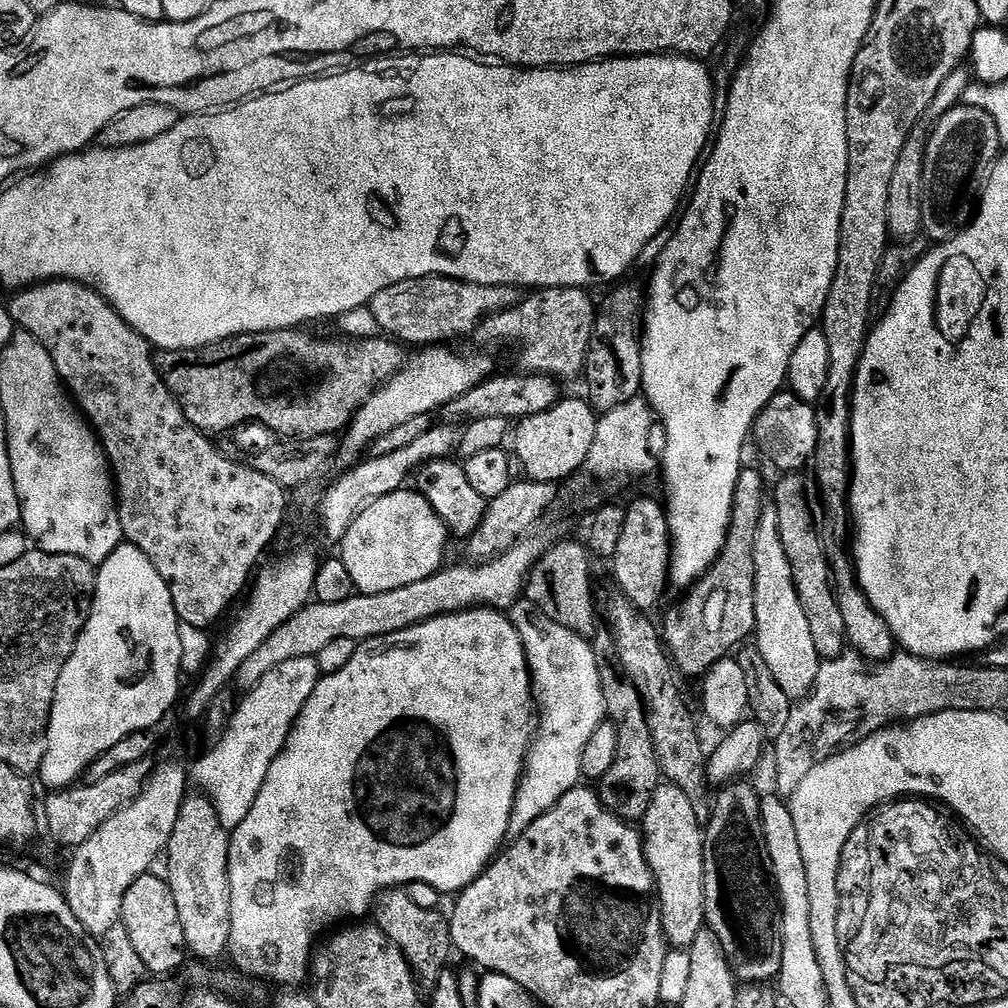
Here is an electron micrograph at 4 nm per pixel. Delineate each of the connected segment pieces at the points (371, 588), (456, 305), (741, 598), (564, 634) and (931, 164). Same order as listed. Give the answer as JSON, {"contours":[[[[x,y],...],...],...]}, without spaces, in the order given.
{"contours":[[[[401,490],[378,498],[358,514],[350,530],[346,530],[344,539],[339,541],[338,556],[344,561],[346,570],[350,570],[357,593],[386,594],[386,590],[422,582],[422,578],[430,578],[439,572],[445,563],[448,540],[448,528],[442,518],[434,514],[434,506],[426,502],[422,493]]],[[[423,276],[386,286],[370,305],[381,333],[401,345],[440,346],[459,336],[471,337],[480,321],[495,312],[505,312],[522,299],[521,289],[510,286],[478,286],[445,276]]],[[[749,466],[741,467],[738,484],[734,486],[732,517],[726,534],[726,542],[720,551],[720,557],[710,566],[705,576],[700,577],[691,588],[687,589],[684,601],[680,604],[680,613],[676,617],[668,616],[662,620],[664,647],[668,650],[673,664],[680,671],[681,677],[696,676],[703,678],[719,660],[731,657],[745,643],[744,640],[756,630],[754,614],[754,538],[758,535],[758,522],[766,507],[764,501],[764,480]]],[[[526,598],[517,600],[510,609],[510,619],[526,650],[528,669],[532,675],[534,708],[538,713],[538,723],[528,745],[528,755],[524,757],[524,773],[520,775],[508,823],[508,836],[515,838],[542,818],[542,814],[546,814],[546,810],[562,798],[562,794],[581,783],[582,750],[586,742],[590,742],[594,730],[605,723],[606,715],[598,662],[591,643],[585,637],[574,634],[574,630],[558,626],[554,618],[542,614],[542,610]]],[[[961,102],[955,108],[950,109],[941,120],[935,121],[926,146],[924,193],[922,194],[923,231],[929,241],[952,240],[972,223],[984,185],[988,183],[988,175],[1000,159],[1001,151],[998,126],[994,126],[994,118],[990,118],[986,110],[978,110],[978,106],[970,106]]]]}

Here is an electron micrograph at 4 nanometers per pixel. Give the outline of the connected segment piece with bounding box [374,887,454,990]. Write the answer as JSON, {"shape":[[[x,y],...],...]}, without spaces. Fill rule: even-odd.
{"shape":[[[403,887],[388,888],[380,893],[374,905],[374,923],[376,927],[402,950],[406,962],[416,983],[421,989],[432,990],[439,975],[449,967],[448,955],[453,955],[452,935],[448,929],[448,916],[440,910],[422,910],[410,898]]]}

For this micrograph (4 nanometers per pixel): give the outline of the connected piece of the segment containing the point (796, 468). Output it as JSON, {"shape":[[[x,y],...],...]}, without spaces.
{"shape":[[[782,390],[766,402],[766,406],[756,416],[752,426],[751,439],[756,440],[760,452],[784,474],[796,474],[813,463],[818,446],[818,418],[816,409],[790,390]]]}

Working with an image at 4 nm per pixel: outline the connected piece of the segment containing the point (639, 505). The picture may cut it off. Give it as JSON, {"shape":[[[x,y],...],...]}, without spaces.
{"shape":[[[640,496],[625,507],[626,526],[622,526],[622,539],[618,550],[611,556],[612,572],[616,575],[615,587],[642,610],[653,610],[660,604],[664,591],[670,588],[672,566],[672,535],[668,529],[665,505],[648,496]]]}

